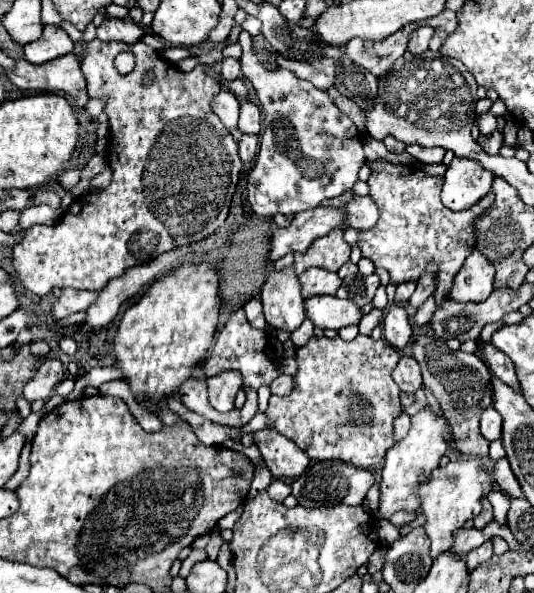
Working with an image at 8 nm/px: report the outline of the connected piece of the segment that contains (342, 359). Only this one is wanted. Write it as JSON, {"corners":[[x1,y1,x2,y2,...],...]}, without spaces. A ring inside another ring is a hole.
{"corners":[[357,335,353,341,335,339,315,339,297,349,297,365,299,371,295,379,295,391,287,397,269,399,267,417,273,421,273,429,287,439,293,439,305,453,309,453,311,461,343,461,355,467,373,467,385,459,389,447,395,445,393,439,393,419,401,415,403,407,399,403,399,387,393,381,391,373,399,363,399,351,389,345,385,339,371,339,367,335]]}

